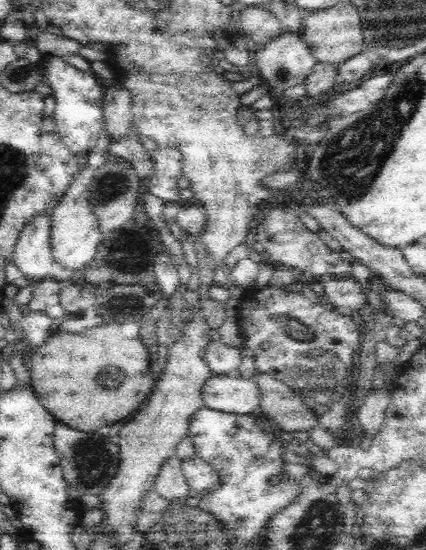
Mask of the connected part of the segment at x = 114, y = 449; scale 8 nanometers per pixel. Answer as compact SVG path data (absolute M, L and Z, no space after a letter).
M55 418L53 444L63 471L62 477L81 494L102 494L117 474L119 447L102 438L100 432L74 430Z

